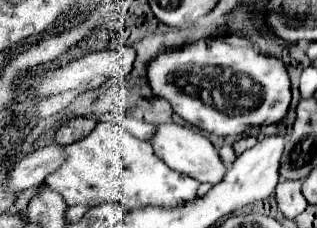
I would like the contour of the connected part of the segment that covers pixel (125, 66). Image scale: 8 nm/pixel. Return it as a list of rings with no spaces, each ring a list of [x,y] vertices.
[[[120,45],[114,51],[90,53],[90,55],[84,55],[82,59],[70,61],[68,65],[56,69],[56,71],[50,71],[50,73],[44,73],[44,75],[34,77],[34,81],[32,81],[30,87],[34,89],[34,93],[38,97],[48,97],[48,95],[64,93],[68,89],[96,89],[96,87],[100,87],[110,77],[118,77],[120,79],[120,77],[130,75],[132,65],[134,65],[134,59],[136,59],[136,49],[130,47],[130,45]]]

